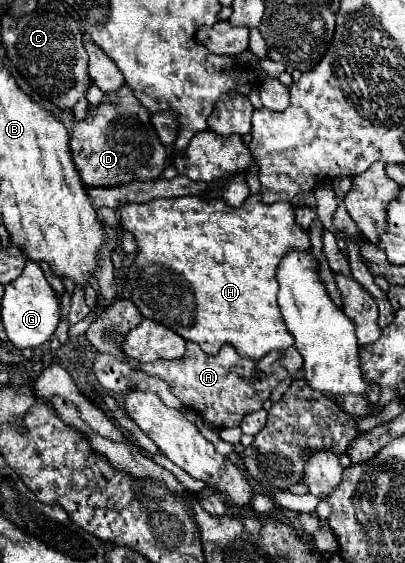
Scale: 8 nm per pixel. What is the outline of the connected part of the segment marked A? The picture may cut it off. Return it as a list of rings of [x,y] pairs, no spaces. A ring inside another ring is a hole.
[[[186,342],[186,354],[180,360],[160,360],[142,364],[144,372],[164,378],[172,386],[174,396],[178,396],[186,408],[198,412],[218,430],[234,428],[242,422],[246,414],[260,410],[264,400],[270,398],[276,382],[280,384],[284,378],[294,376],[294,372],[300,368],[302,356],[296,348],[270,352],[268,356],[264,356],[264,360],[252,360],[240,356],[228,344],[224,344],[224,348],[216,356],[208,356],[198,348],[198,344],[192,342]]]

